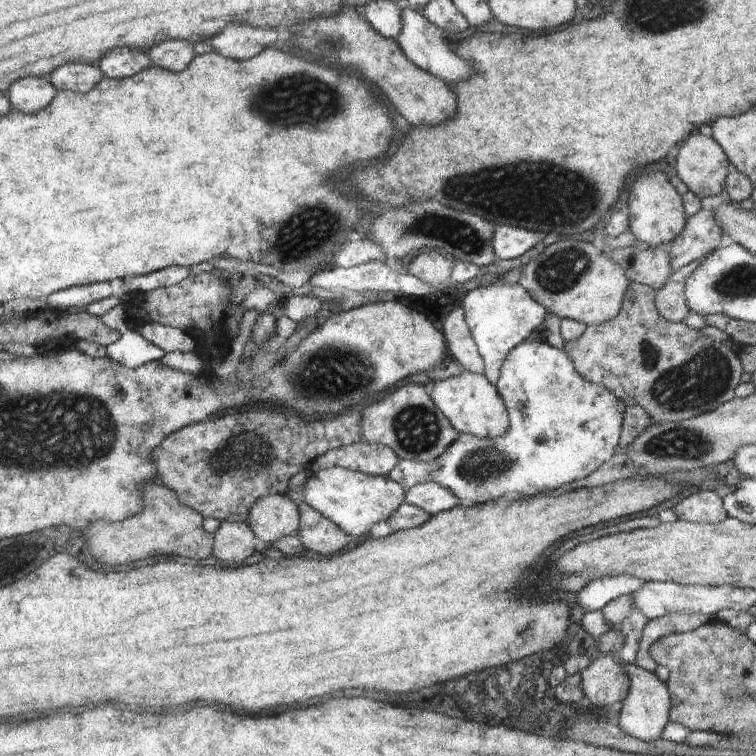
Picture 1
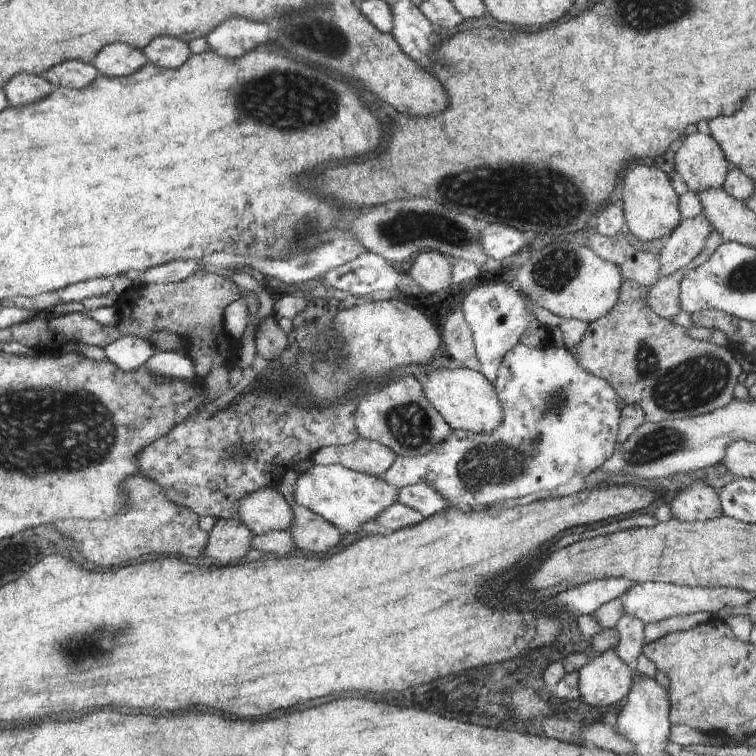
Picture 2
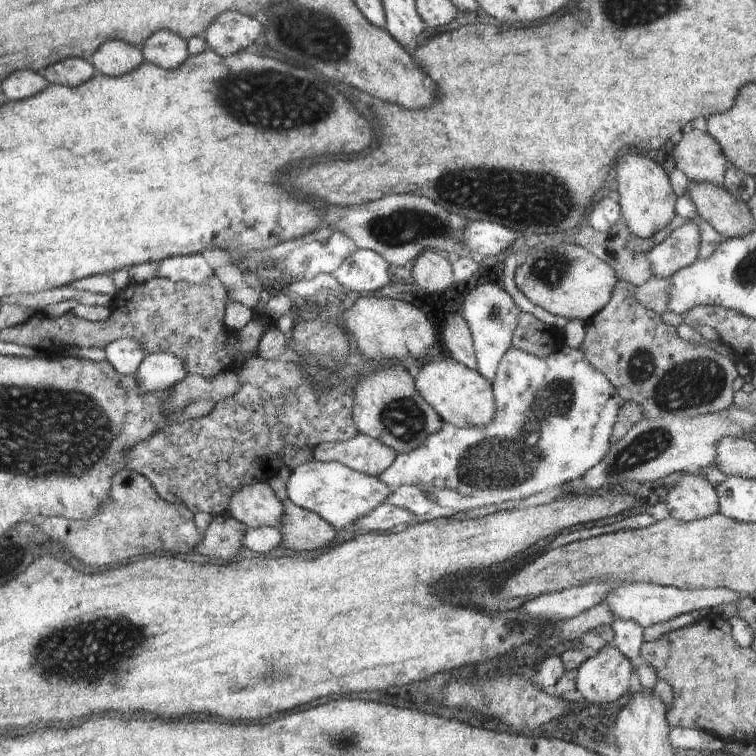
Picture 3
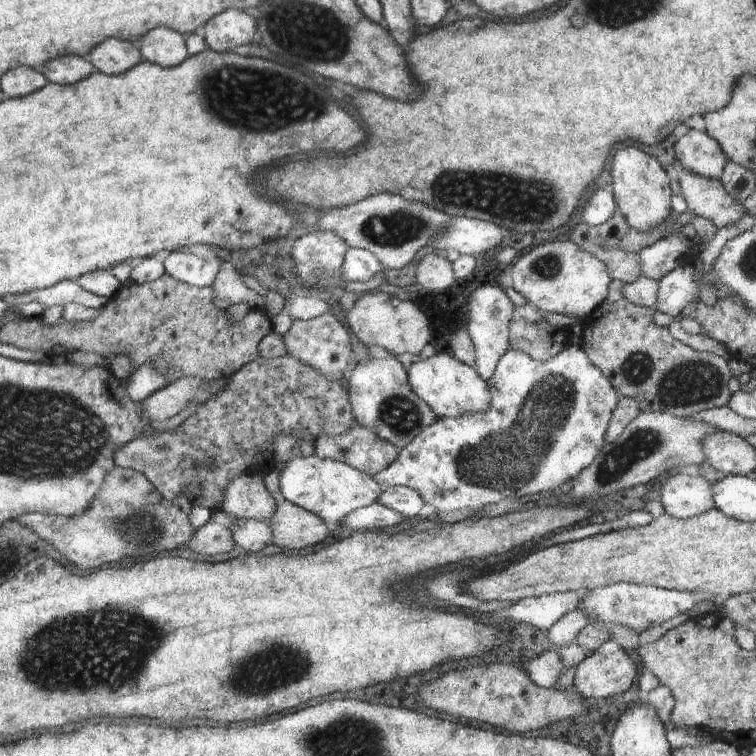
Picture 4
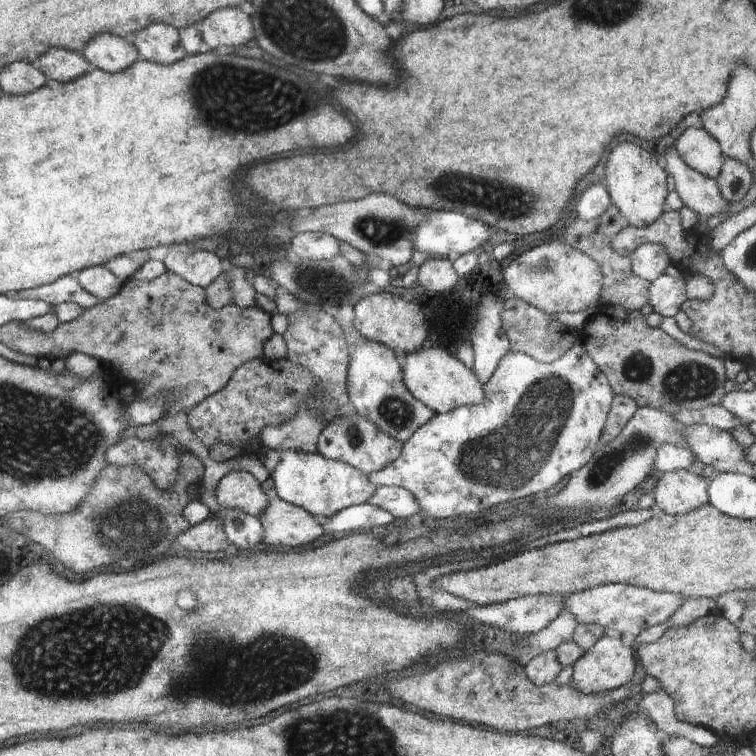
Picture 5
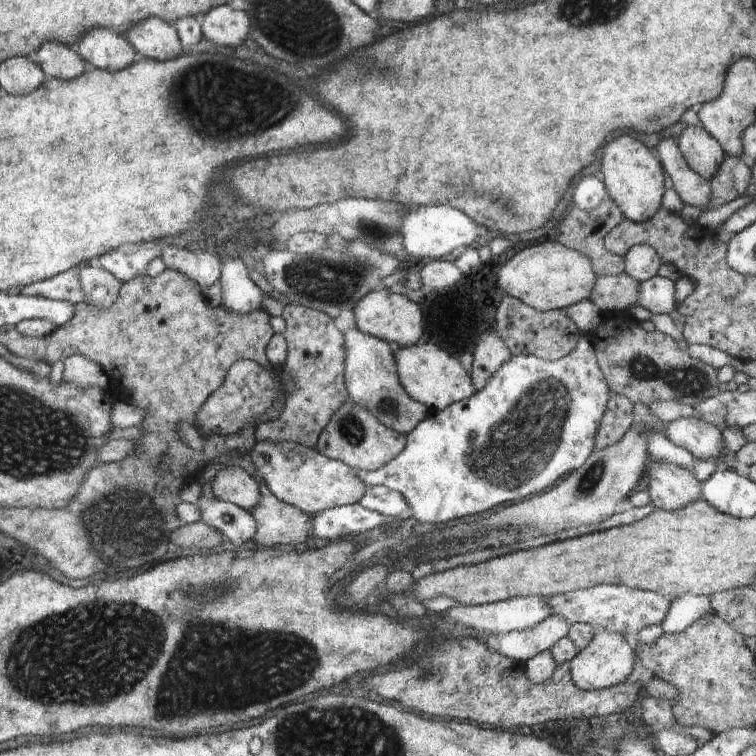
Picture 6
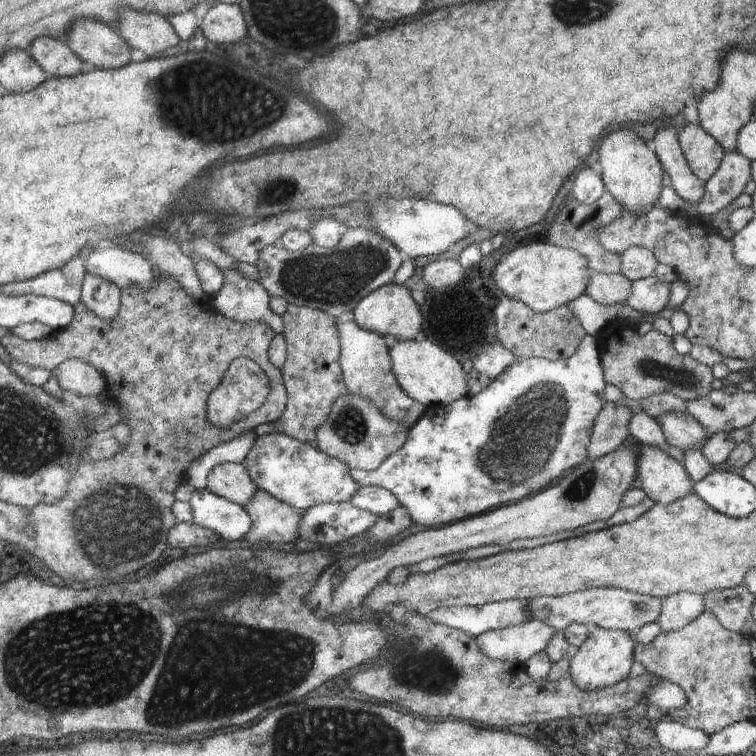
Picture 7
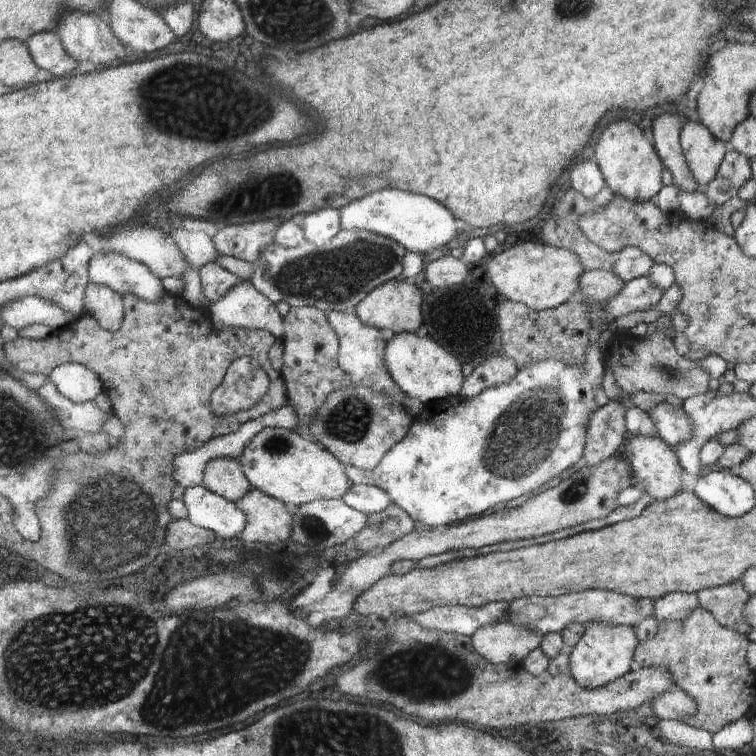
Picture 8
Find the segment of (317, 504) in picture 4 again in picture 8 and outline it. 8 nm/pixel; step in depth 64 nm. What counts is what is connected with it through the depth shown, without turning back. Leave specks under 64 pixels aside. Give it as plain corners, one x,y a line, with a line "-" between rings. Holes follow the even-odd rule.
263,428
237,461
254,489
280,500
289,509
314,500
341,499
353,485
344,474
343,463
315,440
303,438
290,429

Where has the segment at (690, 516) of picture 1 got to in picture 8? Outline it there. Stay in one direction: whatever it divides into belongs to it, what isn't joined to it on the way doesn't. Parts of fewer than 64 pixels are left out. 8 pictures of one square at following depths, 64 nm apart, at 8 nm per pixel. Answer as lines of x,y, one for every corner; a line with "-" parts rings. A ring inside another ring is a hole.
629,436
622,446
621,454
626,456
632,468
632,476
642,484
645,493
650,494
655,501
668,500
682,492
682,466
676,458
673,448
661,438
650,436

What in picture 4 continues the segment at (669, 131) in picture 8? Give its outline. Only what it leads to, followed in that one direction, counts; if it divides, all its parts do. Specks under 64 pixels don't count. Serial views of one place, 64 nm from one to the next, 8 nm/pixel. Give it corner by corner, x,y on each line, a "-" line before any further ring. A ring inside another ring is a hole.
678,161
674,162
671,175
678,179
688,210
710,220
717,230
746,218
747,211
743,204
728,196
719,180
692,174

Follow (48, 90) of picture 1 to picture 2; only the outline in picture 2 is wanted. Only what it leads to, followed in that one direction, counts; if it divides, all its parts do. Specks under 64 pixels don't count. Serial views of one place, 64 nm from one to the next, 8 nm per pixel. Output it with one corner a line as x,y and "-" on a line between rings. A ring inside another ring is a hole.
18,74
14,76
6,86
4,86
4,94
8,98
10,104
18,106
18,104
30,104
40,100
42,96
52,92
52,84
42,80
40,76
32,76
32,74

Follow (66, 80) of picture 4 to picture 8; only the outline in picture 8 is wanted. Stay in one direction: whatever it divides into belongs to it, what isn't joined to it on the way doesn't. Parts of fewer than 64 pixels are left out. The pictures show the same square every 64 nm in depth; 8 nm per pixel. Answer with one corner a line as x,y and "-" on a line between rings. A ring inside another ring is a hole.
39,32
34,34
28,40
28,44
25,45
34,64
48,78
50,76
58,76
60,78
64,74
70,74
70,72
76,72
76,70
80,72
82,69
82,64
79,64
78,60
74,60
64,50
62,42
60,42
55,32

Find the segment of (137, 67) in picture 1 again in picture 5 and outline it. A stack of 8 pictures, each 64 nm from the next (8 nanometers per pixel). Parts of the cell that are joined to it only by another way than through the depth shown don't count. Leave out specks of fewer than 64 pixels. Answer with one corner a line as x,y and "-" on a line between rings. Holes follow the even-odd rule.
98,34
86,44
82,54
89,64
112,74
118,74
141,60
132,42
126,42
114,34

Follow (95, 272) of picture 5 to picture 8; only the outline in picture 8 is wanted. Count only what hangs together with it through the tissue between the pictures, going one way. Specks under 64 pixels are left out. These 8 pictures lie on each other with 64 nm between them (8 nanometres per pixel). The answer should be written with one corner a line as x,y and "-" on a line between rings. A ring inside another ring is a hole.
89,281
84,289
83,315
95,318
104,330
116,332
124,316
122,297
108,286

